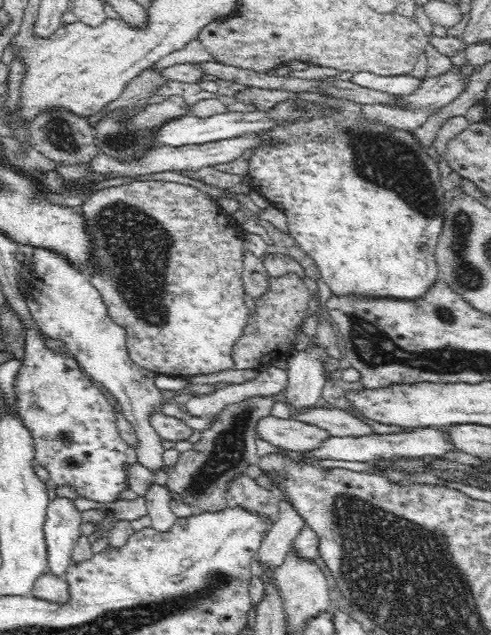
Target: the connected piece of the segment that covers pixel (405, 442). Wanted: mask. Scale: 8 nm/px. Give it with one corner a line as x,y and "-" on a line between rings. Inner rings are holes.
417,428
412,431
403,433
395,433
391,435
369,435
362,437
335,437
331,436
313,452
307,452
305,459
307,464
317,465
316,460
337,460
337,461
350,461
350,462
371,462
372,460
404,459
418,459
420,456
427,456
427,458
443,459
445,460
446,453
453,453
456,450
450,437
443,431
431,428

